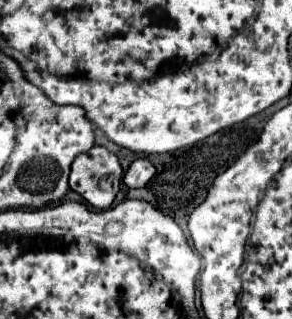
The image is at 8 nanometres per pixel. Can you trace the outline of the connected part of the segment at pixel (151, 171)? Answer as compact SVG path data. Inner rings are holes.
M137 159L129 165L127 173L123 175L123 183L131 189L141 189L153 175L155 175L155 167L145 159Z

